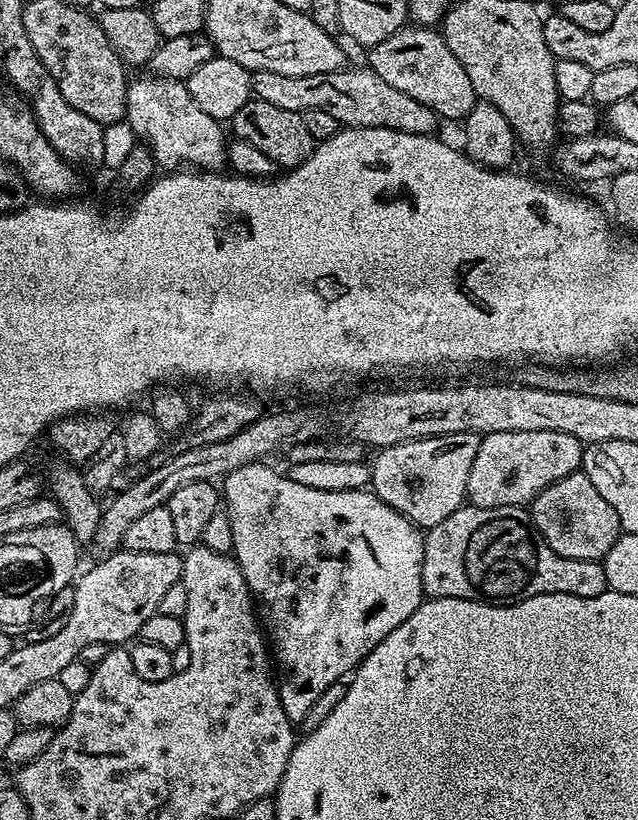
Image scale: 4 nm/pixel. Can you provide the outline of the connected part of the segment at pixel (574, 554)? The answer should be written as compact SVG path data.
M583 470L572 472L539 492L530 501L530 523L554 554L575 560L603 561L610 546L622 535L618 514L598 494L594 482L586 478Z

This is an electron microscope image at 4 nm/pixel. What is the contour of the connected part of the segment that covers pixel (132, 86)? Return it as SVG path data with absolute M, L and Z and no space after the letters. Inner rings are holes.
M145 74L129 79L128 93L126 94L126 124L132 127L132 132L137 136L137 141L143 142L148 151L156 160L156 168L160 170L176 170L181 166L191 166L196 170L206 172L219 172L225 167L228 159L227 150L229 141L223 123L210 114L205 114L201 108L190 98L190 90L183 80L171 80L165 76Z

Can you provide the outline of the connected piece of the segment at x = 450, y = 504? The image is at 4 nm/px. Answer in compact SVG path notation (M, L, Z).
M459 432L381 448L375 453L376 461L370 464L371 491L417 528L427 530L438 526L442 518L450 518L450 514L465 503L470 466L474 466L474 454L478 454L480 441L481 437L475 432Z

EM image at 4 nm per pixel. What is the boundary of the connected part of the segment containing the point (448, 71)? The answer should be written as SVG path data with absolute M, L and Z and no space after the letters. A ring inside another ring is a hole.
M405 26L399 28L390 38L382 38L372 48L367 49L367 67L383 78L394 90L402 90L402 94L410 94L414 102L422 102L422 106L430 106L437 117L448 120L463 121L465 116L477 102L474 85L462 62L454 58L450 46L446 46L443 35L432 26Z

